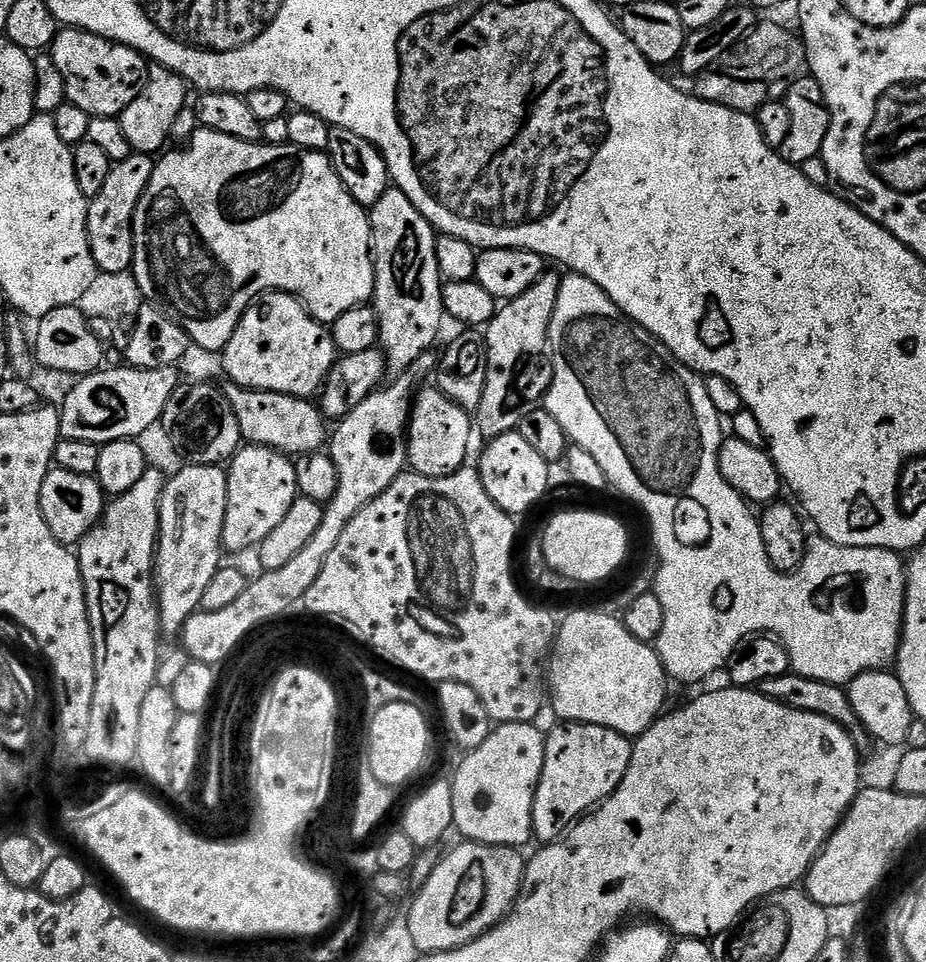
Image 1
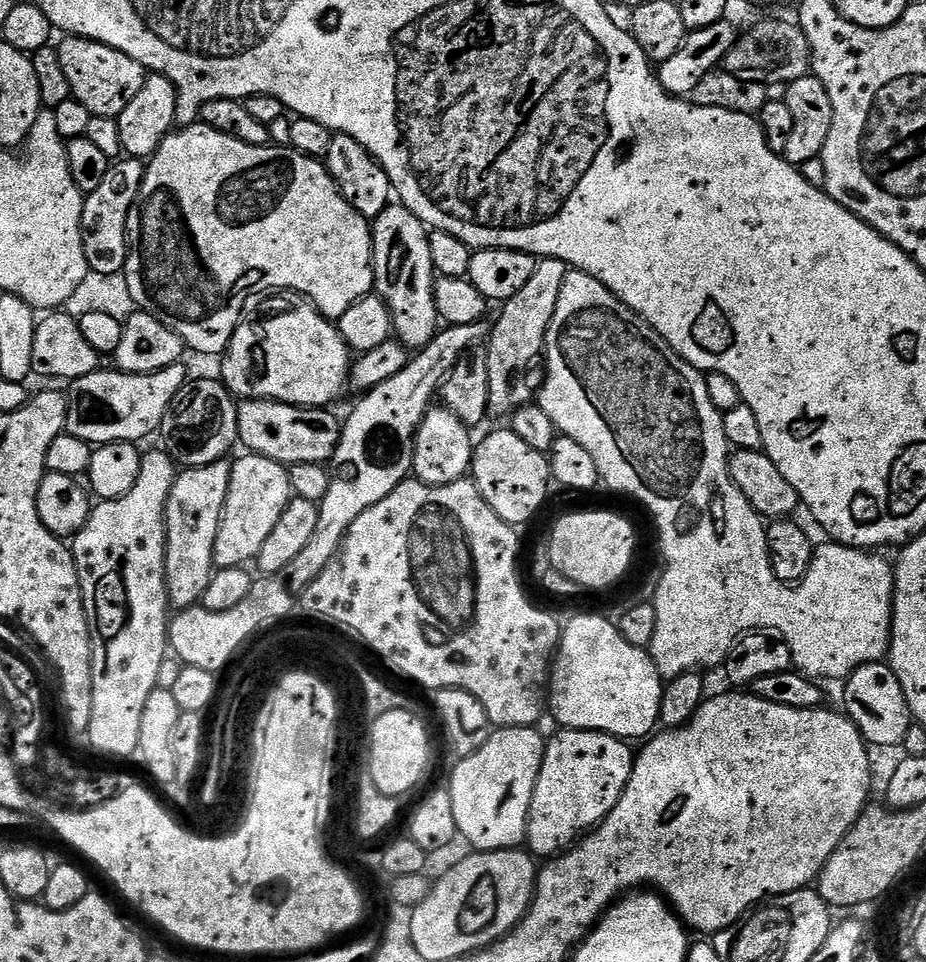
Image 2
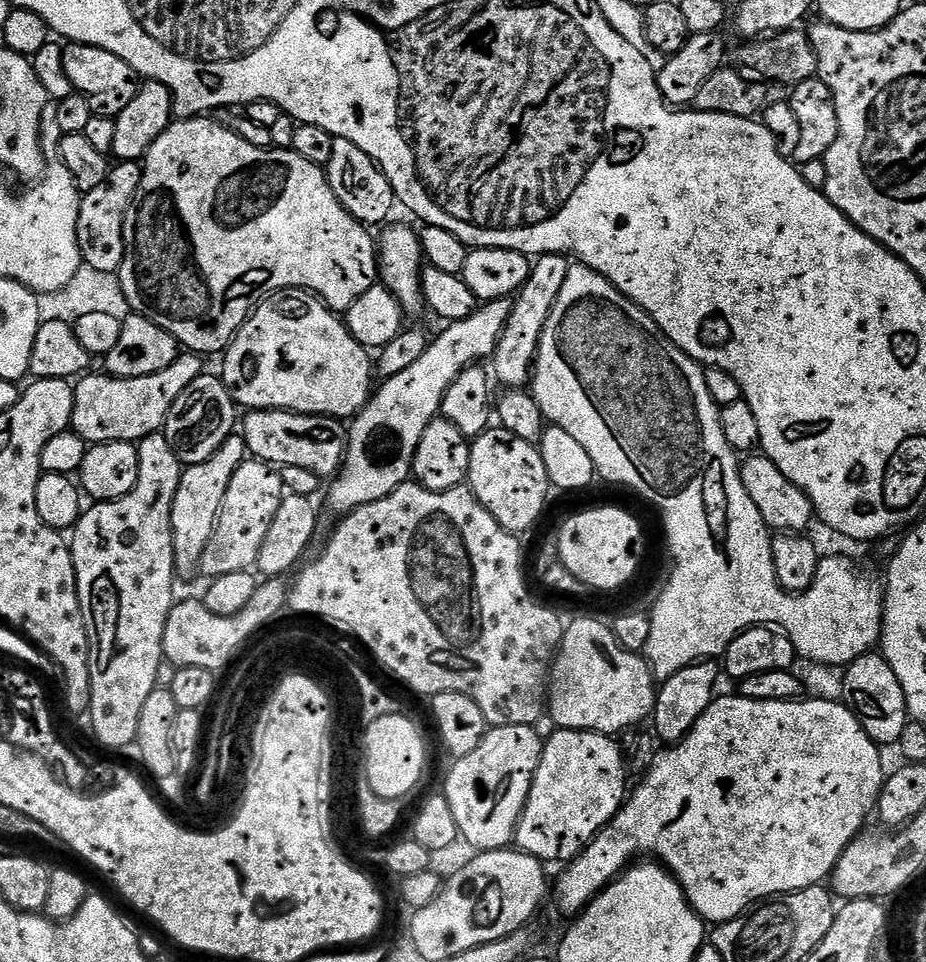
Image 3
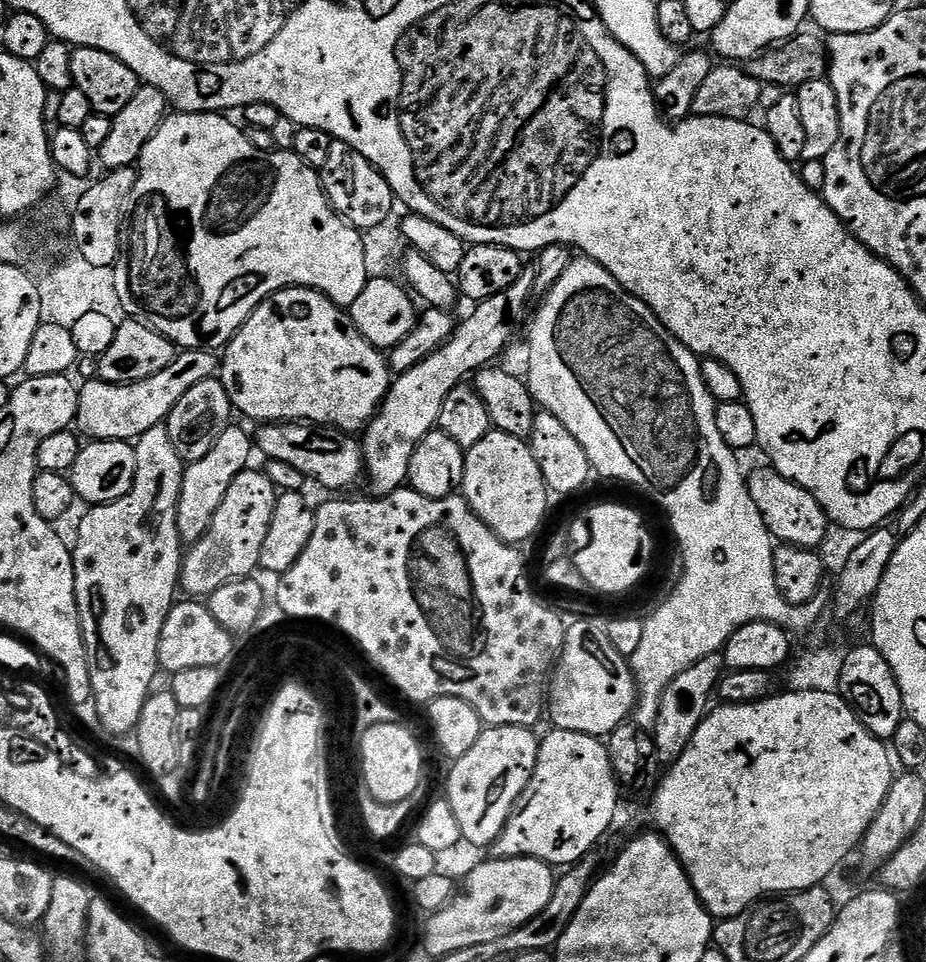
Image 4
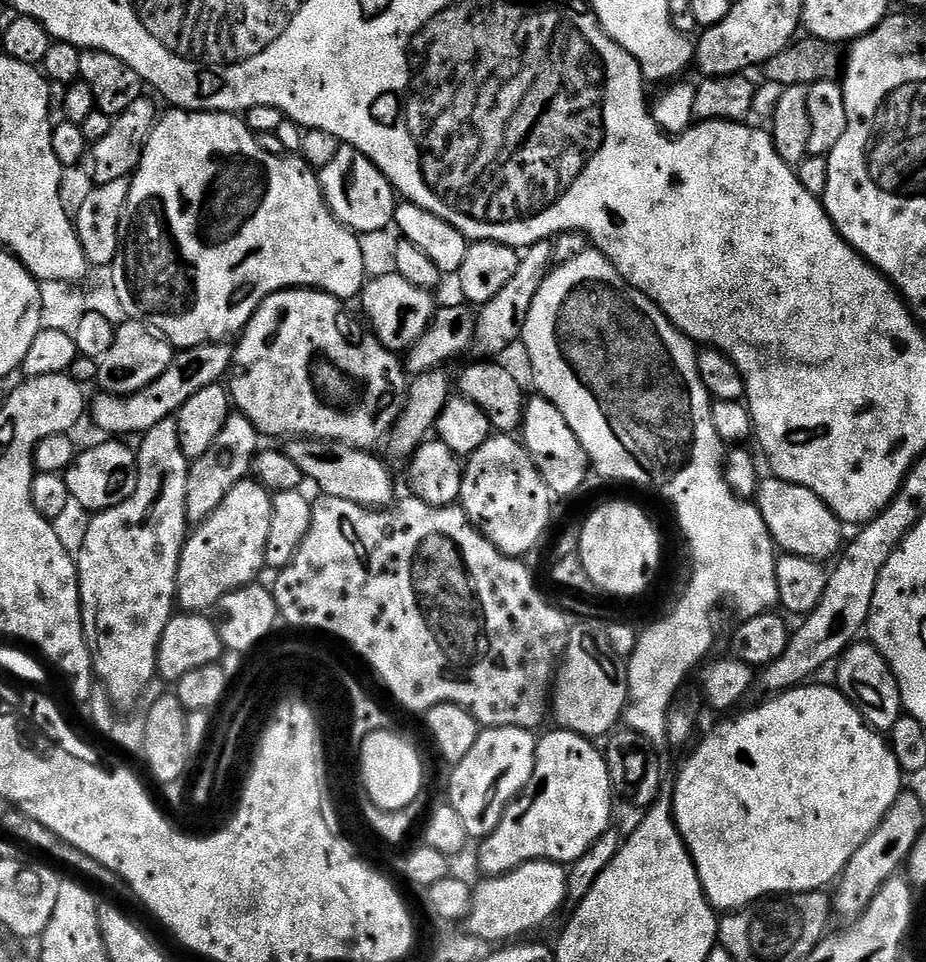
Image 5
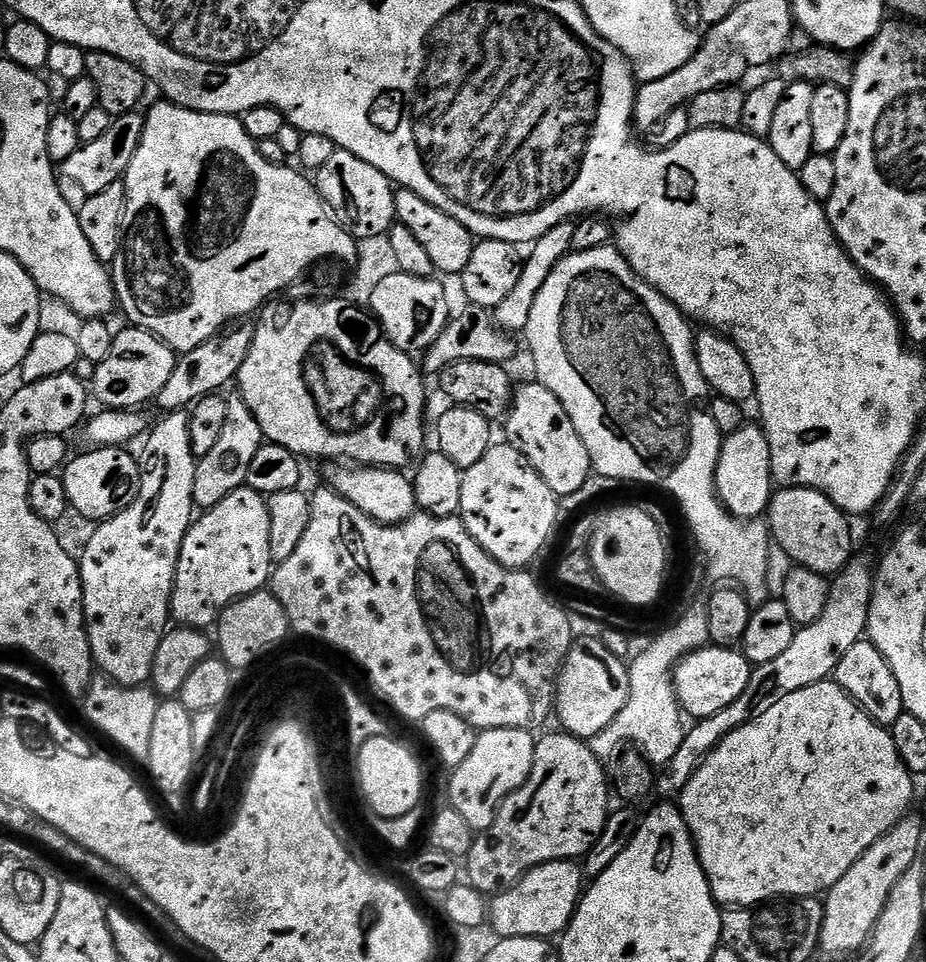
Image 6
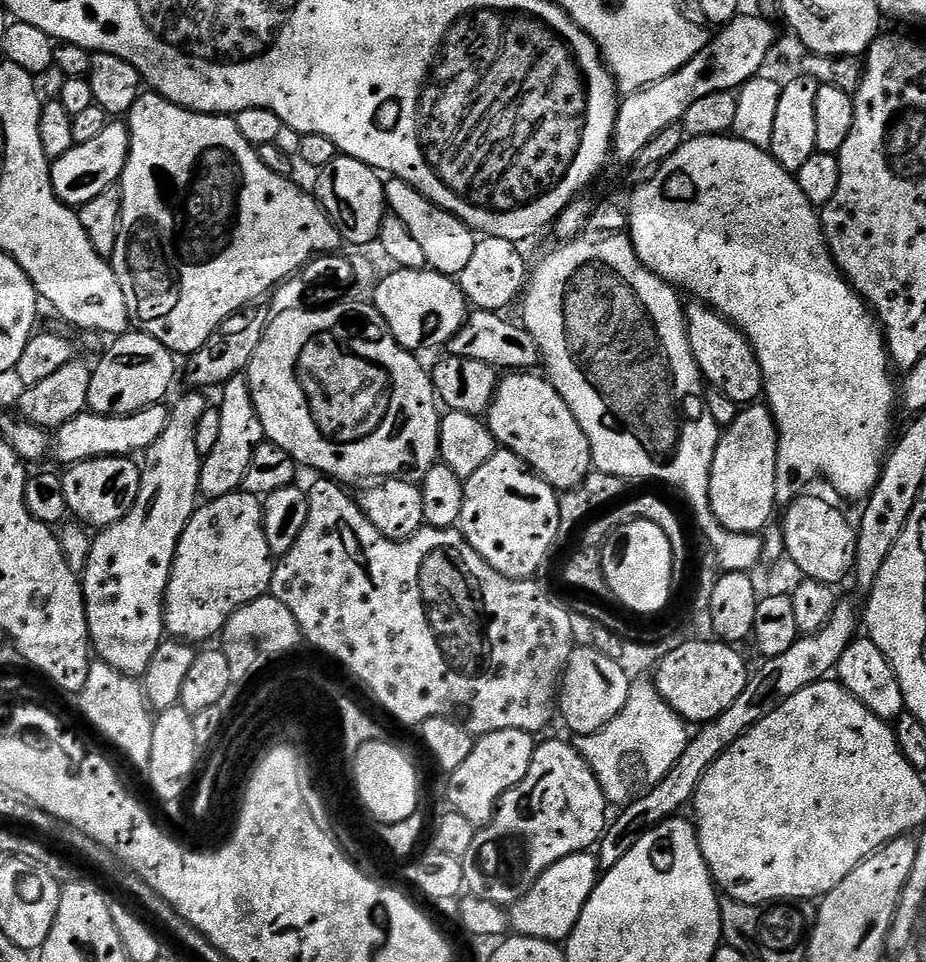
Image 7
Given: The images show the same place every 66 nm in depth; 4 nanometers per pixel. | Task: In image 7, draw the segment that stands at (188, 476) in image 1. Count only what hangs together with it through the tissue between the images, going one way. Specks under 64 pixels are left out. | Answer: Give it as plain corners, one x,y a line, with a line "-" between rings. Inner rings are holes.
239,375
227,380
219,392
218,407
222,418
222,430
218,433
218,442
214,445
214,450
210,450
210,454
203,457
200,465
200,496
208,500
222,498
243,485
246,466
250,466
252,452
266,440
262,422
258,418
258,410
254,410
254,400
247,379

